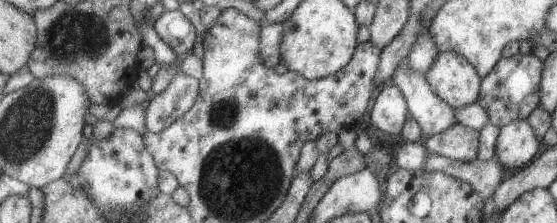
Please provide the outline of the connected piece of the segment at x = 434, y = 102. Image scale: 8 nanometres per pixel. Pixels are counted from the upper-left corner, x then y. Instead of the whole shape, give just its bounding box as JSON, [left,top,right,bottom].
[388,58,456,137]

